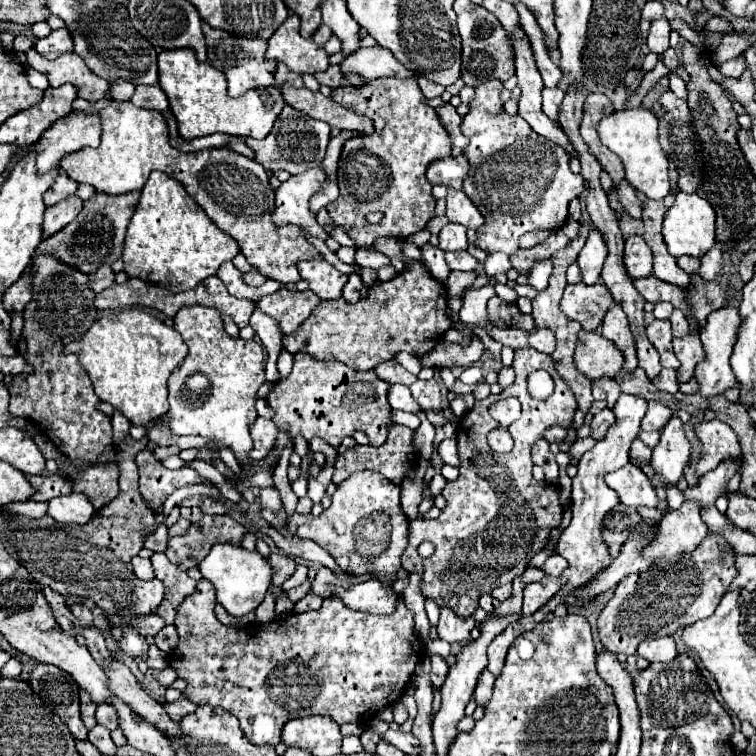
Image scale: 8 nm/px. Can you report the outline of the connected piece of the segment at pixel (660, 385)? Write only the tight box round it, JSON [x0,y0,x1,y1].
[653,369,679,393]

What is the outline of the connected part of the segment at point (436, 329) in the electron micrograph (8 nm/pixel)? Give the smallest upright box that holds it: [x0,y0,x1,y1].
[283,259,455,371]

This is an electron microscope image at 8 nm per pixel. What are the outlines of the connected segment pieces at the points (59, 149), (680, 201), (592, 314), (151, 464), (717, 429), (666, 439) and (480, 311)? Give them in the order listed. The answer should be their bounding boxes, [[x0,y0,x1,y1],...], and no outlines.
[[37,113,101,173],[661,191,715,257],[561,285,613,331],[136,449,205,513],[695,419,741,477],[651,415,691,483],[459,285,495,325]]

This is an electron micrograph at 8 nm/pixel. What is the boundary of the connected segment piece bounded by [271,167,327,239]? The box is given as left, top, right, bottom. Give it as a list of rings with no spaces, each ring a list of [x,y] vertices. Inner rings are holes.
[[[315,167],[281,183],[281,187],[275,191],[275,209],[271,215],[273,223],[279,227],[293,223],[303,227],[309,235],[325,239],[325,231],[319,227],[315,215],[309,209],[309,199],[319,191],[323,181],[325,171],[321,167]]]

